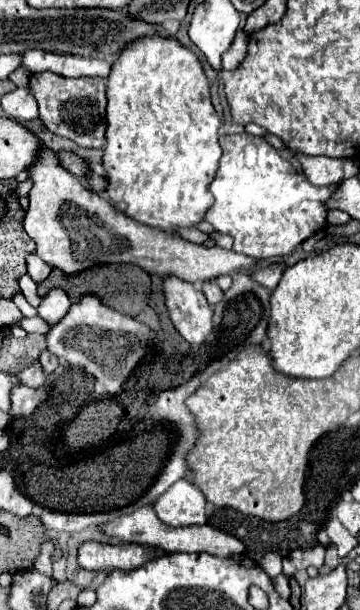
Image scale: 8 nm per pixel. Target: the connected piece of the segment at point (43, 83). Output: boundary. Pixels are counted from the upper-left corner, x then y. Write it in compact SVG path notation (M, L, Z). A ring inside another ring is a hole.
M53 72L33 74L31 92L39 102L39 118L57 136L69 138L85 148L105 146L105 80L103 78L61 78Z

